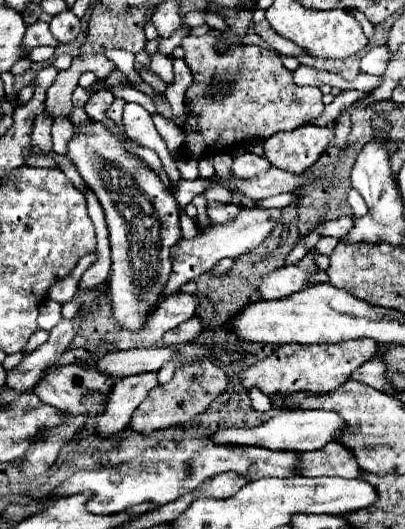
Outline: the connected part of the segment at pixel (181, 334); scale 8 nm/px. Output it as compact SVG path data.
M199 315L191 317L191 321L185 321L183 325L171 329L165 333L163 341L165 345L179 345L179 343L189 343L191 339L195 339L203 329L203 319Z

